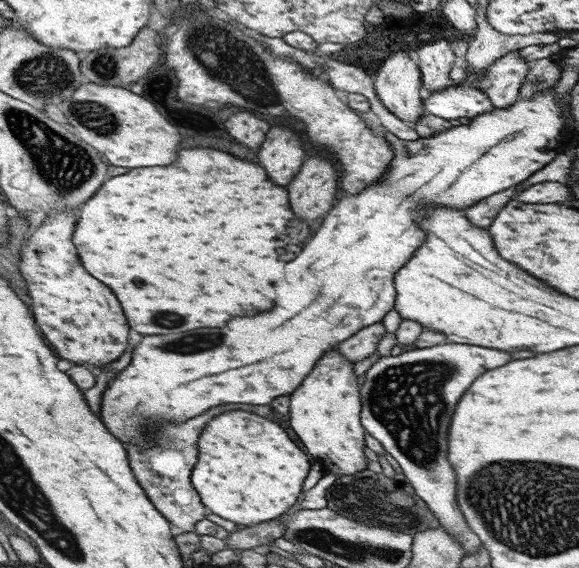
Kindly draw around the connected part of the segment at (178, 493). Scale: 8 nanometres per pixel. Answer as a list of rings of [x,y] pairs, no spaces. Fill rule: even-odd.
[[[222,405],[215,406],[182,424],[158,424],[148,426],[148,439],[152,439],[152,446],[132,446],[122,444],[126,449],[128,464],[134,479],[144,489],[146,497],[155,505],[155,509],[170,523],[174,531],[188,532],[194,536],[195,524],[198,520],[204,519],[207,508],[200,502],[198,493],[190,482],[190,473],[194,468],[198,450],[198,432],[210,418],[224,412],[229,407]]]

